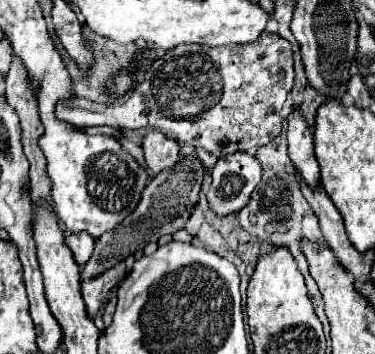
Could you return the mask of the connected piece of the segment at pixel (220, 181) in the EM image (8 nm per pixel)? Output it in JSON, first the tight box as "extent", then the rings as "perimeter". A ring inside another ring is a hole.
{"extent":[207,153,261,217],"perimeter":[[[233,153],[217,161],[211,177],[213,177],[213,183],[207,193],[207,203],[217,217],[227,217],[231,213],[241,211],[247,205],[255,185],[261,181],[261,163],[249,153]]]}

